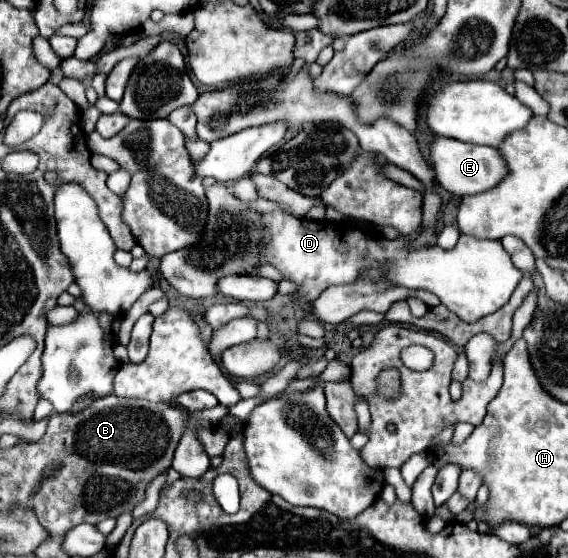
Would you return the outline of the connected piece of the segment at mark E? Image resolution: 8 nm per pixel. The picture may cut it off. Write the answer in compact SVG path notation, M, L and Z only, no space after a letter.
M435 137L429 145L429 165L435 171L435 181L449 193L455 195L473 195L491 189L497 185L501 175L505 175L505 161L501 159L499 149L495 147L481 147L463 143L449 137Z

